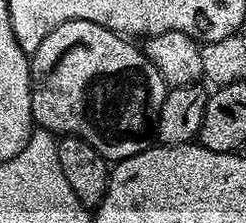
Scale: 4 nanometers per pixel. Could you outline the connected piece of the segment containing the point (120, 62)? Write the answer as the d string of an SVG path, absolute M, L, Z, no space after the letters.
M66 20L56 26L30 56L30 105L34 124L59 137L78 136L107 162L117 162L143 152L148 144L142 139L149 128L151 131L151 121L157 117L160 106L164 106L168 85L145 51L134 44L137 43L96 22Z

